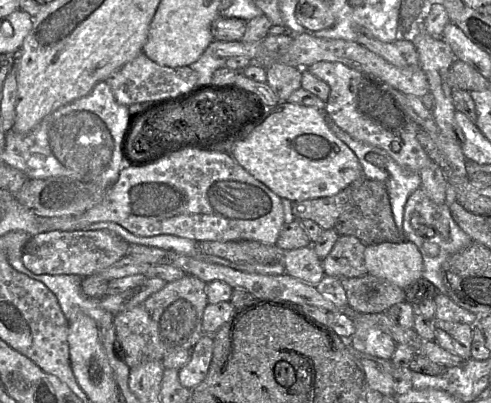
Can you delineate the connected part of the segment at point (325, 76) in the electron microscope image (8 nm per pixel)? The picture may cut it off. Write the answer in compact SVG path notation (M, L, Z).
M319 61L309 66L307 70L329 85L330 96L329 96L328 101L325 104L324 113L326 117L332 120L341 130L346 132L348 135L350 135L352 138L354 138L357 141L360 141L362 143L369 144L369 145L372 145L372 146L375 146L384 150L396 163L398 163L406 171L419 174L423 168L432 164L433 162L432 159L430 158L430 156L428 155L428 153L425 151L425 149L422 147L422 145L420 144L418 140L417 134L420 128L417 122L415 121L415 113L409 107L408 99L402 93L400 93L397 89L375 78L374 76L371 76L366 73L362 73L360 71L347 67L346 65L339 63L339 62Z

